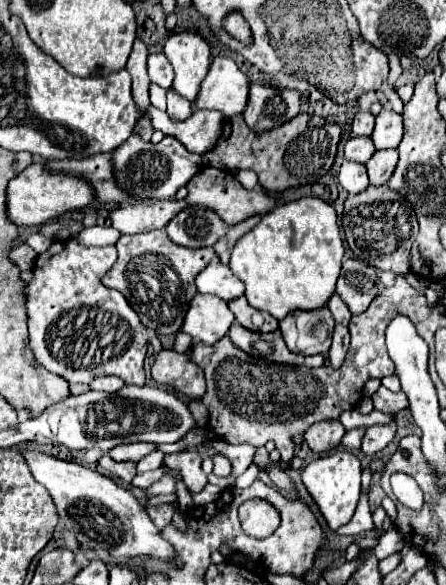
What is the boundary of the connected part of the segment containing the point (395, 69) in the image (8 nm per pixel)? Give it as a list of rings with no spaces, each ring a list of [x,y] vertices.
[[[397,54],[387,55],[389,60],[390,72],[387,78],[387,83],[390,87],[394,88],[394,84],[402,73],[400,59]]]

